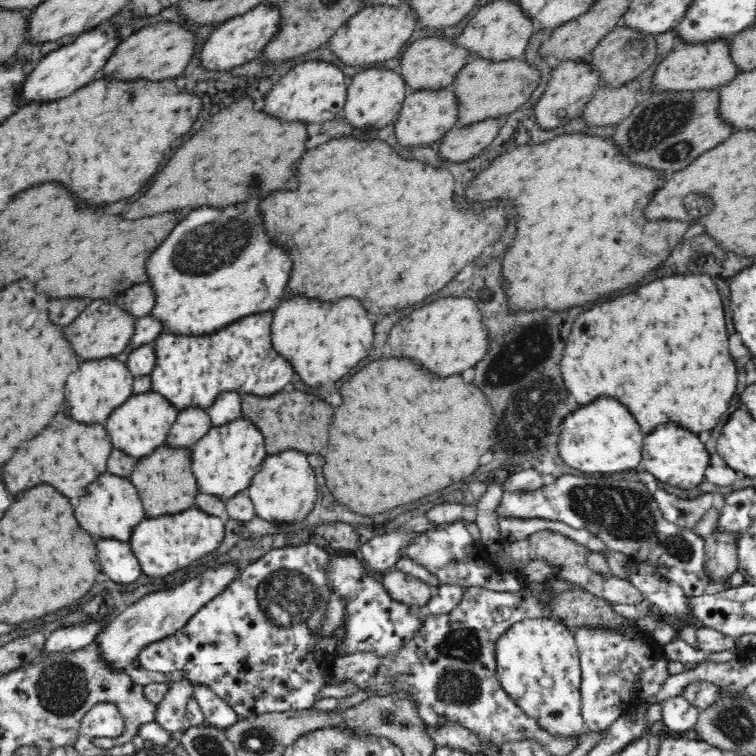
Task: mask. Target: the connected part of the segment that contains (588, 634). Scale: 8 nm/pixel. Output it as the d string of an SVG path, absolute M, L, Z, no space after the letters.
M572 626L570 627L574 642L579 650L579 661L581 662L581 715L587 728L591 732L605 730L621 715L633 708L637 704L646 702L658 694L664 681L672 674L669 671L669 658L663 651L663 645L652 638L652 635L643 633L642 628L637 634L625 630L625 628L615 628L615 626Z

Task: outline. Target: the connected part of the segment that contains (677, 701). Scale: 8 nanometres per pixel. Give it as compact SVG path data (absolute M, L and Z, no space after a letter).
M682 695L665 700L662 710L662 722L676 732L695 728L700 709Z

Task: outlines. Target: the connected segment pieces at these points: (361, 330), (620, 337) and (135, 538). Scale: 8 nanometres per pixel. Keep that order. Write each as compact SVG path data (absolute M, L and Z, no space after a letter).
M312 298L284 300L272 322L272 344L278 354L292 362L294 370L308 386L324 386L340 380L368 354L374 338L374 324L366 308L356 298L340 298L338 302L318 302Z
M676 274L654 280L638 292L594 306L576 316L572 336L562 354L562 378L578 404L588 404L598 396L614 396L634 414L644 434L666 422L680 422L686 430L698 434L712 430L736 392L736 366L728 352L726 318L714 280L708 274Z
M195 505L176 514L144 516L131 531L130 548L146 576L166 576L190 566L194 560L202 560L220 546L224 538L224 523L221 518L206 514Z

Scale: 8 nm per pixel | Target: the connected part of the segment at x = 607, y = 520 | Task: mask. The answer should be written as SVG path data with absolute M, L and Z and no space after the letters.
M574 471L536 490L504 491L497 516L559 520L576 529L588 529L631 560L650 563L675 582L687 598L718 594L732 588L728 580L715 580L705 571L705 538L668 522L642 482L614 480L610 476L574 476Z

